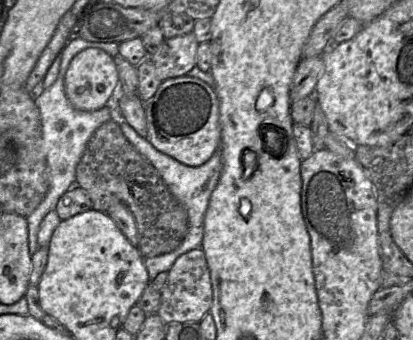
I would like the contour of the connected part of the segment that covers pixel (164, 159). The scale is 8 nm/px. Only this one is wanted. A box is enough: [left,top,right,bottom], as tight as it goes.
[120,119,222,282]

